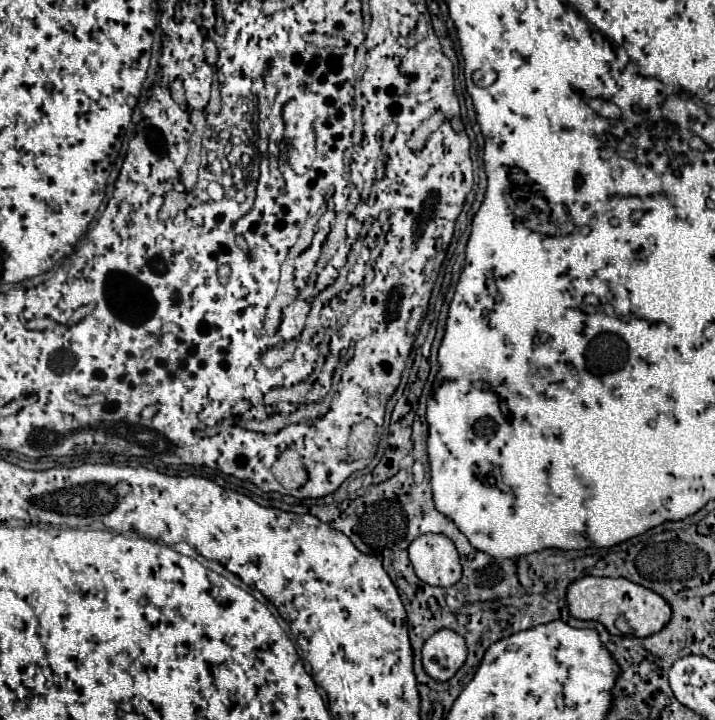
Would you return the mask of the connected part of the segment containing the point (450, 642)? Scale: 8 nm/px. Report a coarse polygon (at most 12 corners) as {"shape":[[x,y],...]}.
{"shape":[[436,631],[422,647],[426,673],[448,681],[464,665],[466,641]]}

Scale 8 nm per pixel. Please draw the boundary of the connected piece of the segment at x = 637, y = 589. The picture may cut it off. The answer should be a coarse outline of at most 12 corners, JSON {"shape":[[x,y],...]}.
{"shape":[[582,577],[568,587],[572,617],[650,637],[672,617],[658,593],[628,579]]}

